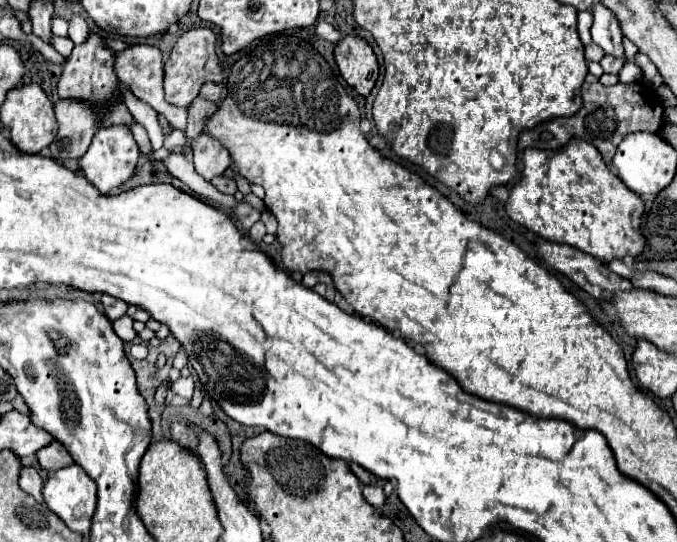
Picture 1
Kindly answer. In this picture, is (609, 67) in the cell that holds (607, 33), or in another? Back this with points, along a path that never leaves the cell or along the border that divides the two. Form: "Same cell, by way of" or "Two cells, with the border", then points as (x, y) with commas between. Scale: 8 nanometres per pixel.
Two cells, with the border (605, 54), (608, 54), (613, 58), (618, 58), (620, 61), (625, 61)

